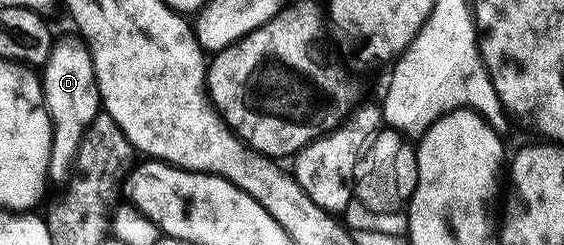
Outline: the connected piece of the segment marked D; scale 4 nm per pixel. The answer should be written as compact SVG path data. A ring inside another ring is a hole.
M78 35L55 40L45 65L40 69L42 82L42 103L50 116L52 127L52 147L50 148L51 182L65 182L72 171L74 156L82 142L84 131L92 119L100 112L98 84L94 78L94 64L90 46Z

